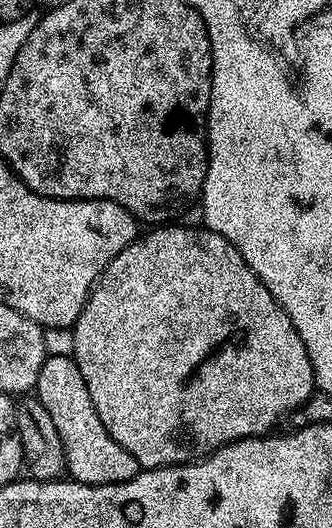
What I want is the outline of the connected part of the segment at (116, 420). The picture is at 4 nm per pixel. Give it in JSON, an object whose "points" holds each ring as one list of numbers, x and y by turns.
{"points":[[163,223,152,233,136,236,130,245,124,245,122,251,103,269,103,274,91,290,81,315,70,334,73,356,81,371,81,379,85,379,85,387,89,387,89,399,93,399,93,407,97,407,97,415,101,415,101,423,105,423,105,431,137,459,143,469,161,469,164,465,186,465,205,457,210,457,221,447,240,441,246,437,262,437,270,434,279,420,286,418,301,403,305,403,316,392,313,367,309,363,309,355,305,351,305,343,301,343,301,335,297,335,297,327,285,315,285,311,273,299,273,295,261,283,261,279,245,263,241,251,233,247,229,239,217,235,211,229,198,227,190,229,179,223]]}

